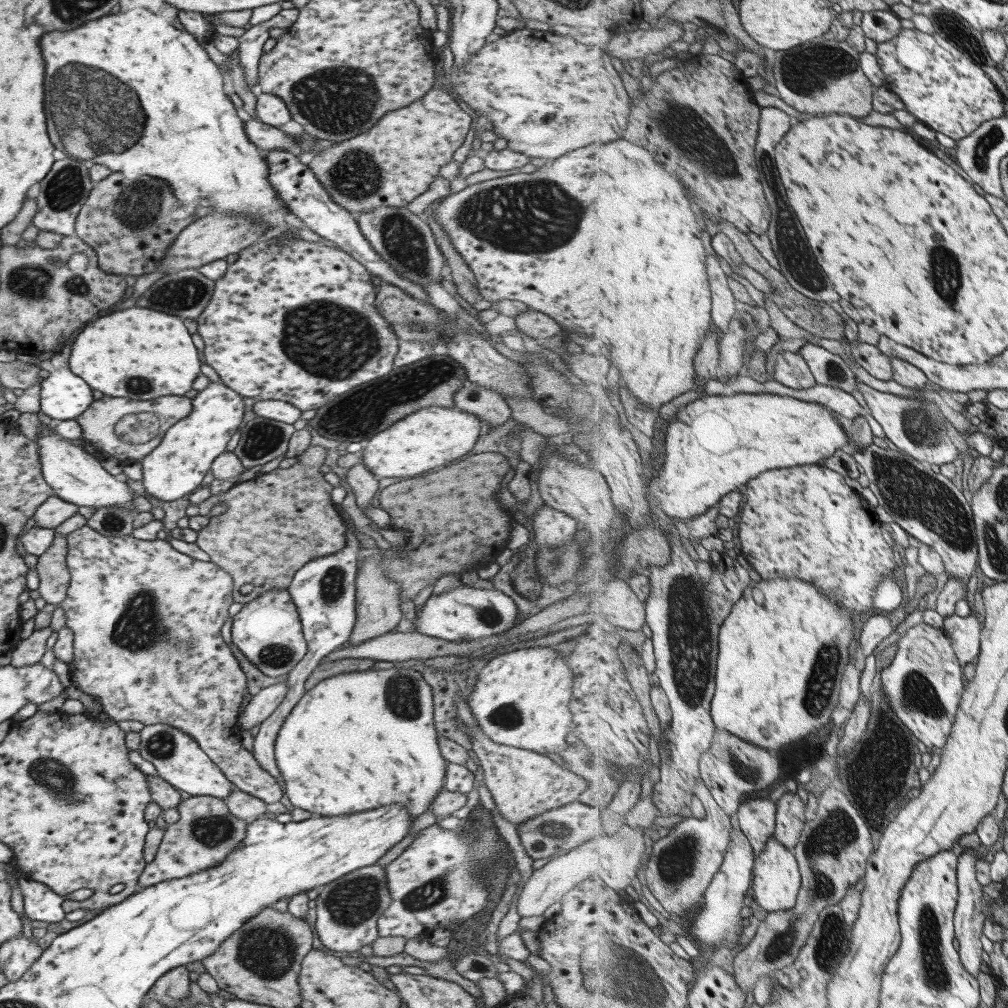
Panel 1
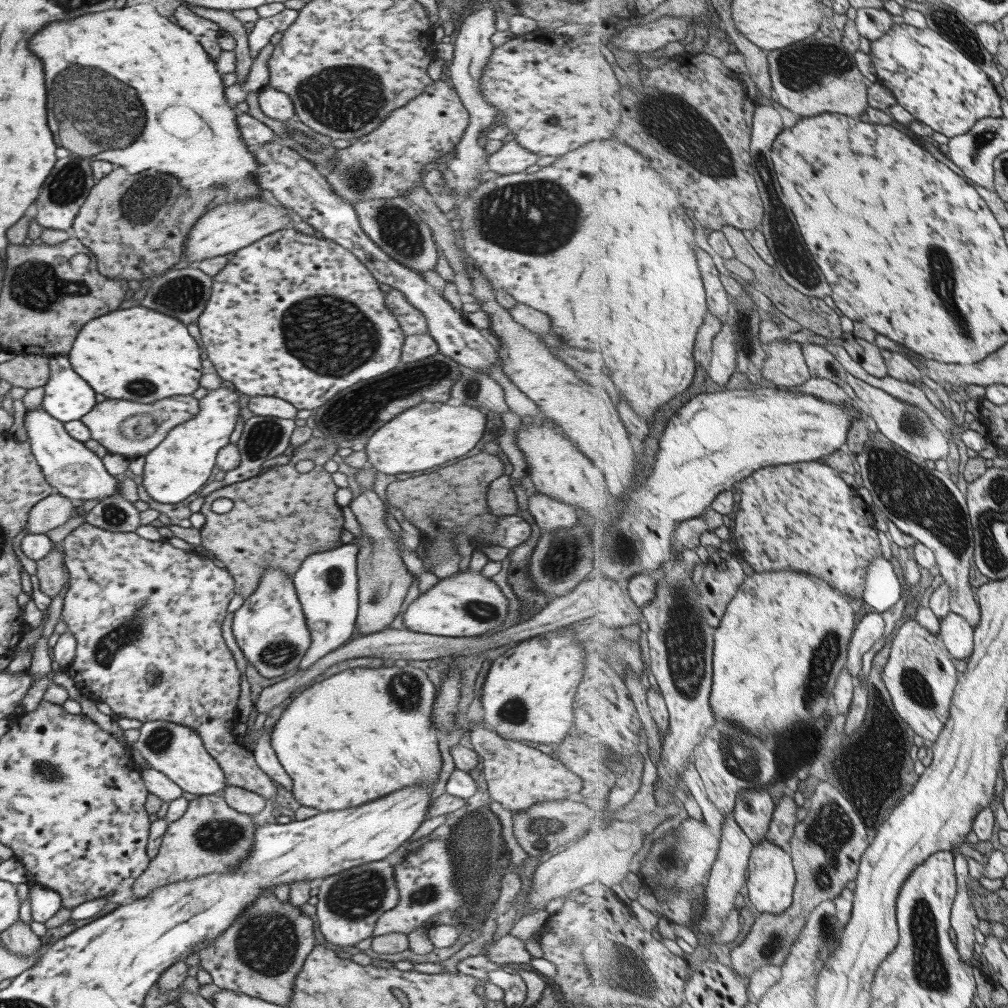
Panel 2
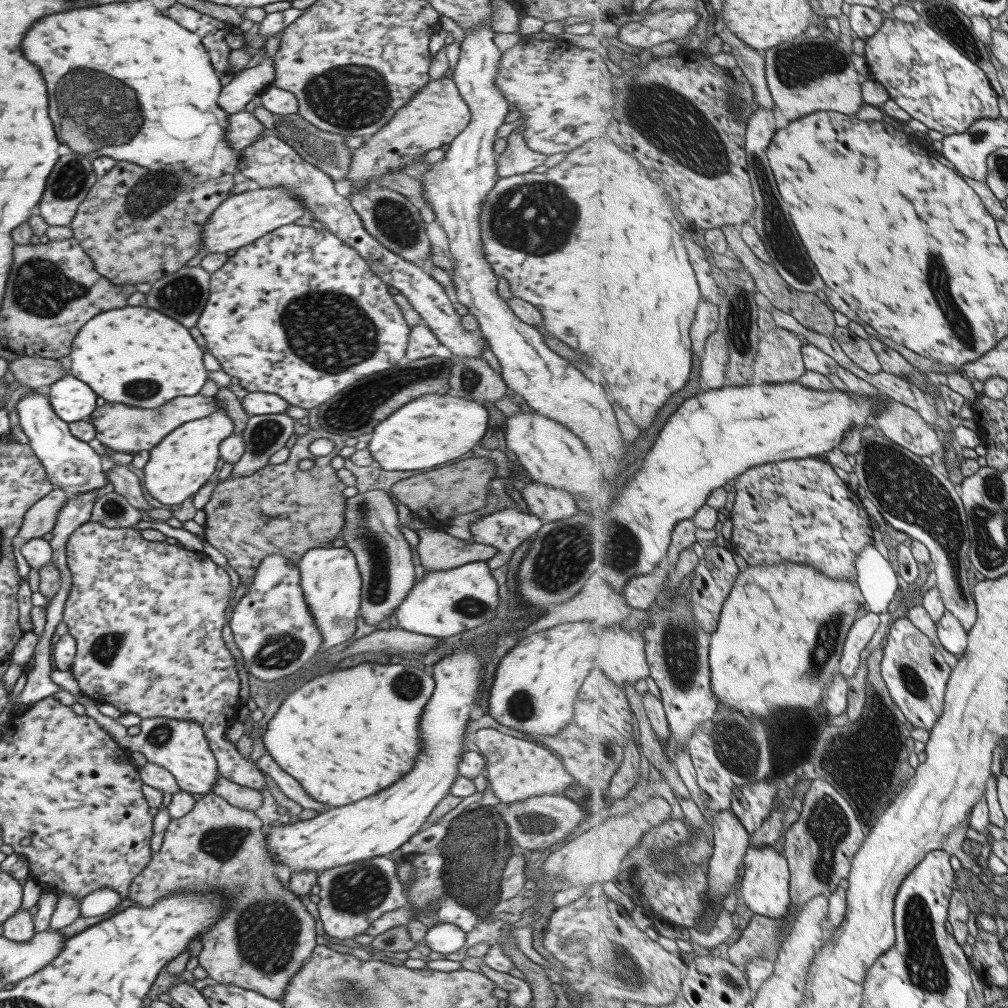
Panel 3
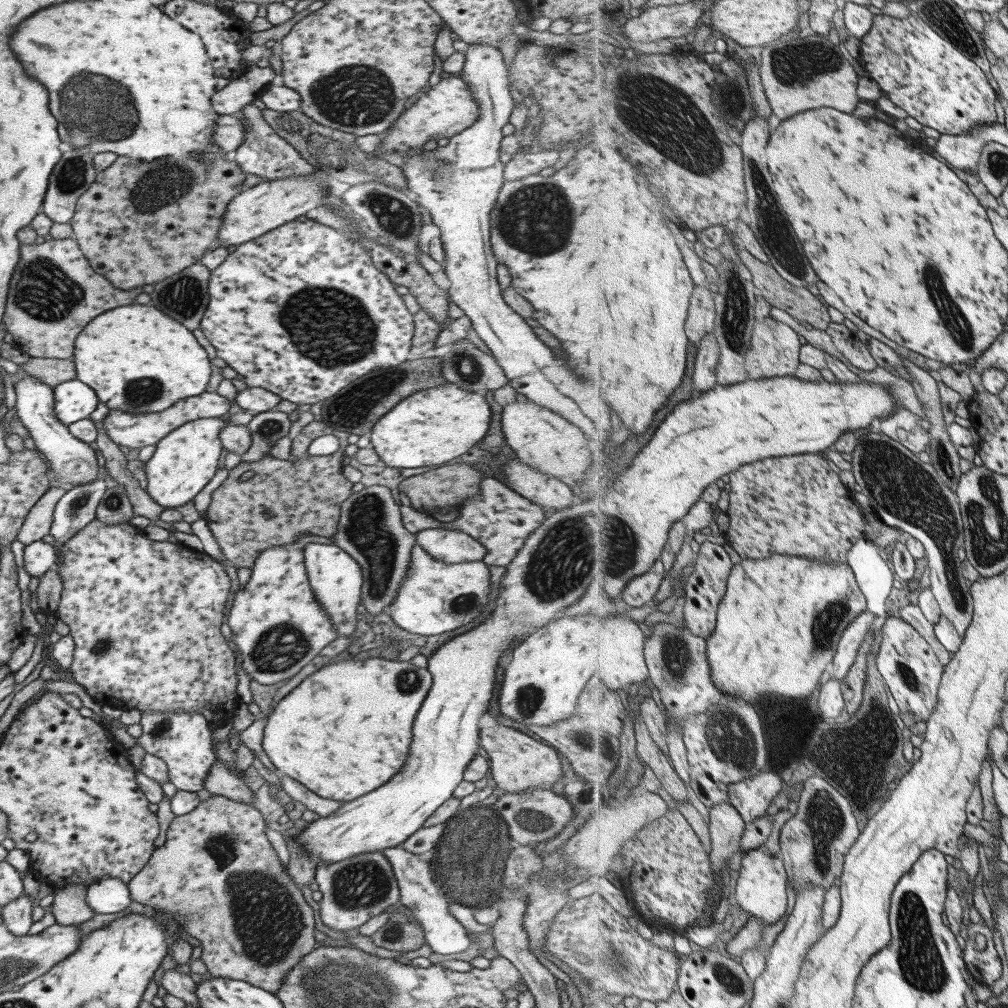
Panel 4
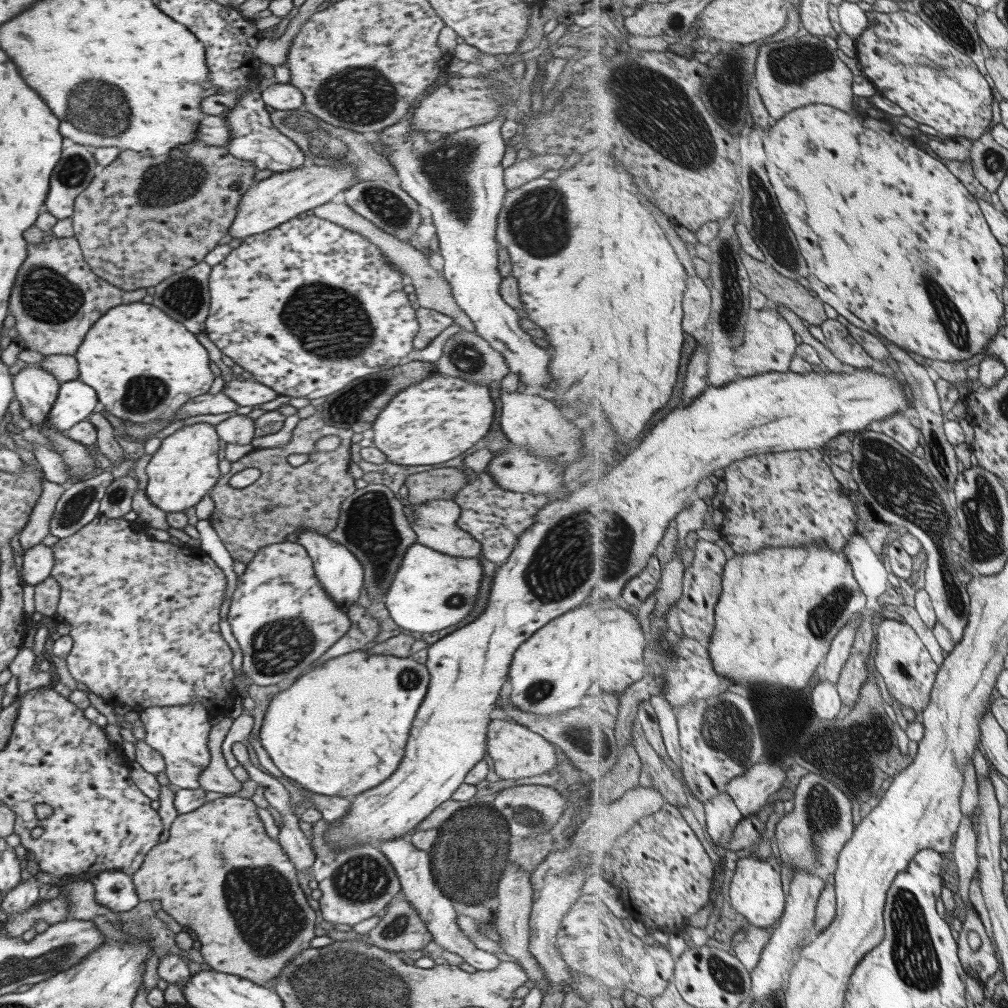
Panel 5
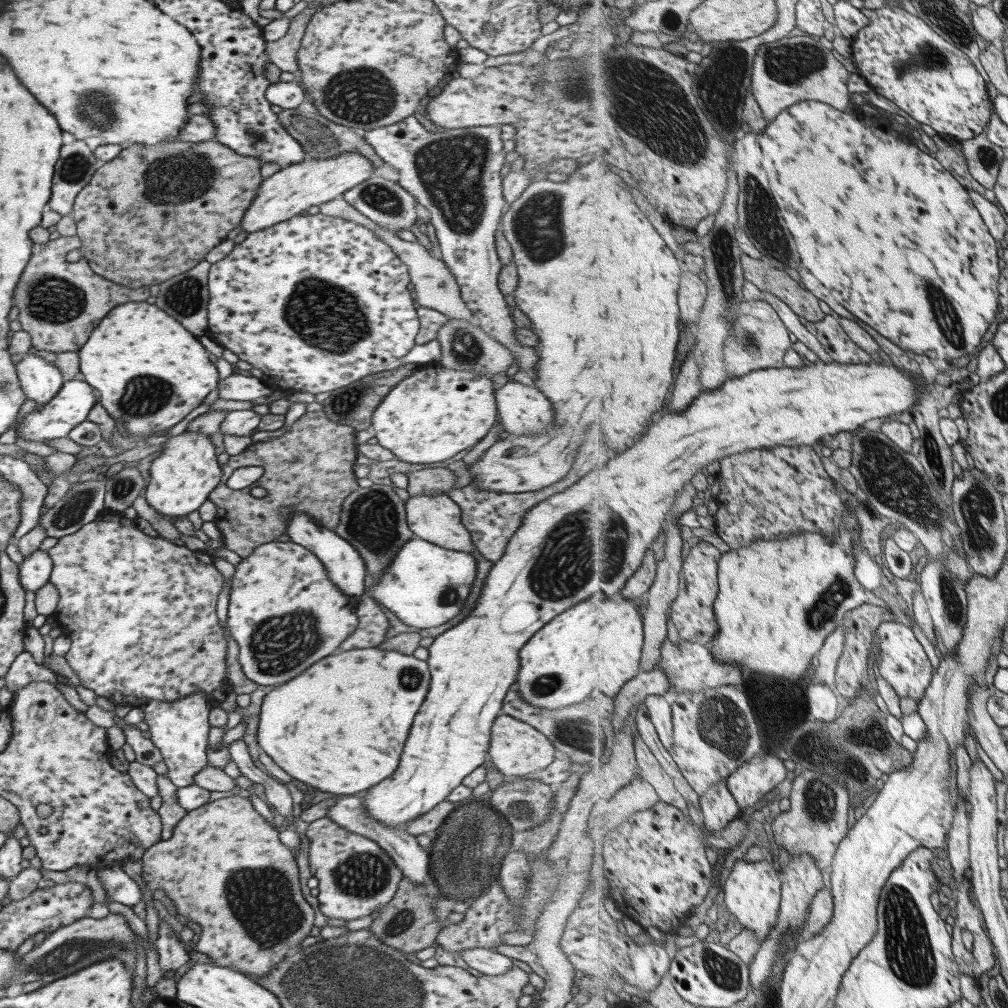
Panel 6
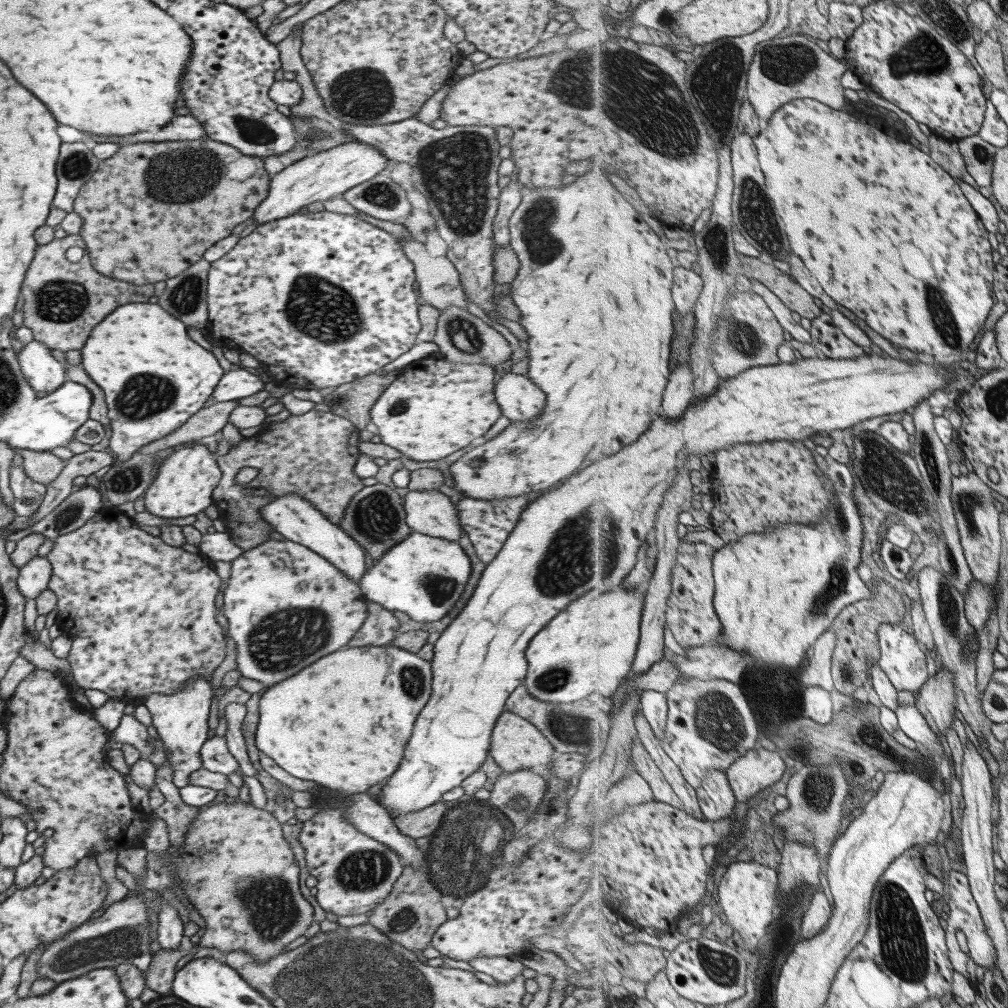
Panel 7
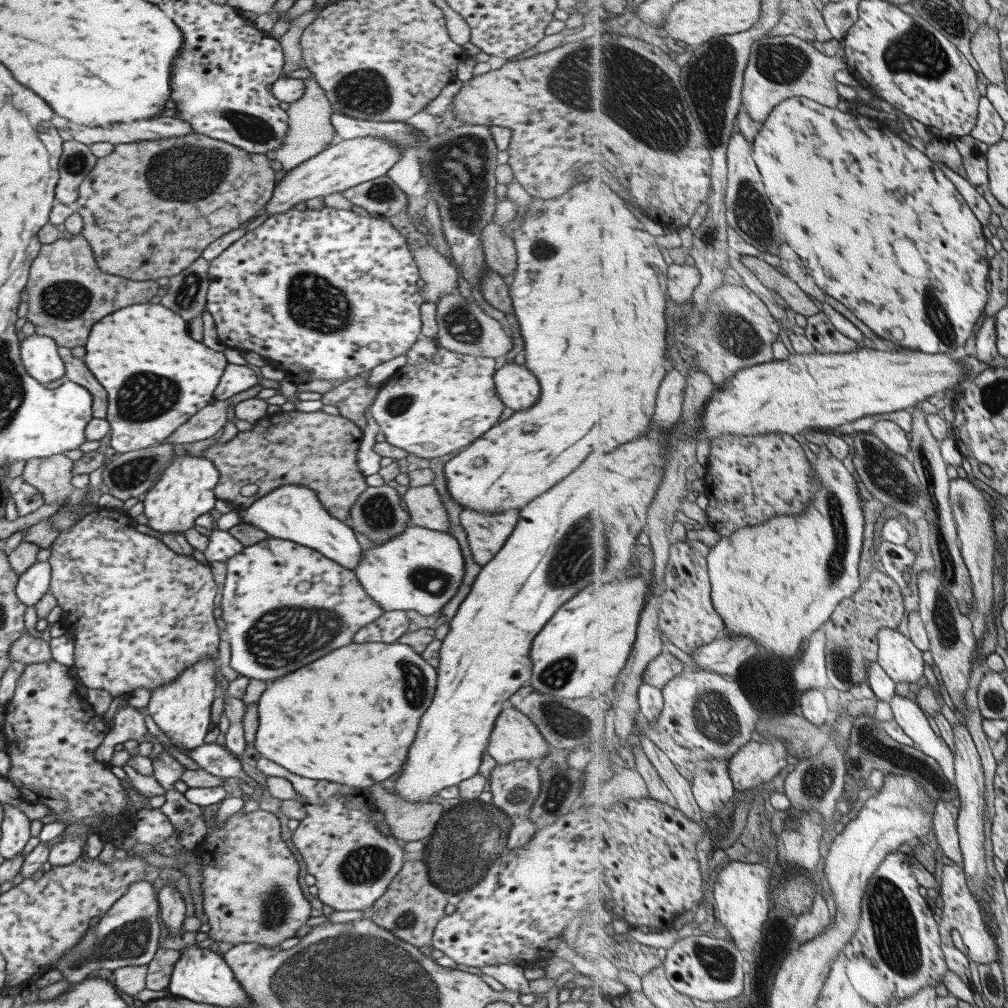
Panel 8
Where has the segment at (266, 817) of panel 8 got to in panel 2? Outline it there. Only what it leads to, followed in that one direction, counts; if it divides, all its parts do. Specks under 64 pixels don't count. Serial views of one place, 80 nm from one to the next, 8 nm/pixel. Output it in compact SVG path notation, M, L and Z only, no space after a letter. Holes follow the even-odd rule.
M221 794L197 796L197 798L187 803L185 812L177 820L168 823L161 837L157 854L150 858L145 870L133 881L133 898L146 897L154 888L174 882L191 880L192 878L211 873L232 873L248 855L255 826L253 816L241 814L229 808ZM264 888L256 900L236 918L232 926L224 930L209 946L202 948L197 956L199 968L211 976L212 983L219 989L247 994L251 998L259 998L273 1005L285 1007L291 999L295 975L301 971L305 957L315 945L315 939L311 919L303 915L299 907L288 901L277 901L272 889Z

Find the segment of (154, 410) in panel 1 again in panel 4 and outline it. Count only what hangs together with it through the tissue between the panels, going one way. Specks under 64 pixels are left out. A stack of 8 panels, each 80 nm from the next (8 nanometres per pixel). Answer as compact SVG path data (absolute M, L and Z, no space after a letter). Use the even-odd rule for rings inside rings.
M205 392L197 396L188 396L176 400L171 406L161 412L130 413L121 409L109 409L107 415L100 420L104 433L119 447L140 449L143 446L151 446L161 440L166 434L175 430L178 426L200 418L217 418L228 410L227 401L215 392Z

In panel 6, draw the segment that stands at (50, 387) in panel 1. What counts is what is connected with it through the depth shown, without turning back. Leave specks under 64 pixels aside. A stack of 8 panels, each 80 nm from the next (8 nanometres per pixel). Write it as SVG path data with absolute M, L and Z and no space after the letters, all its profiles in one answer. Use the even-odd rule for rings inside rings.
M75 379L64 381L57 394L49 402L40 406L40 408L34 408L33 411L27 413L19 421L19 429L17 429L16 436L20 436L25 440L31 440L31 442L41 442L41 444L43 444L43 440L63 438L72 428L87 420L89 409L92 408L96 401L95 390L85 381Z

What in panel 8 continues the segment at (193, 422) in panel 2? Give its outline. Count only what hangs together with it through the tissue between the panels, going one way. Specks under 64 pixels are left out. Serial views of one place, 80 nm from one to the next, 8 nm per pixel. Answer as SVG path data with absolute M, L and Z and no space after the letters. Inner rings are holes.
M178 452L146 491L141 502L145 525L161 534L179 532L184 535L189 528L194 528L194 520L198 516L214 508L216 499L212 491L218 480L218 470L209 459Z

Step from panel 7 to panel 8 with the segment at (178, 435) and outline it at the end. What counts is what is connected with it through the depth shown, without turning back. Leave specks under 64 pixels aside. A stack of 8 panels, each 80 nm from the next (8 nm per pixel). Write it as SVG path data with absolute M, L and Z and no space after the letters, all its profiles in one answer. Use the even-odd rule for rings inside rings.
M258 382L255 386L225 400L212 400L207 406L200 408L193 416L190 416L159 444L172 442L172 444L178 447L188 442L197 442L197 440L211 438L219 428L223 428L223 424L225 424L227 418L228 404L235 405L246 398L255 397L261 389L263 388L261 388Z

